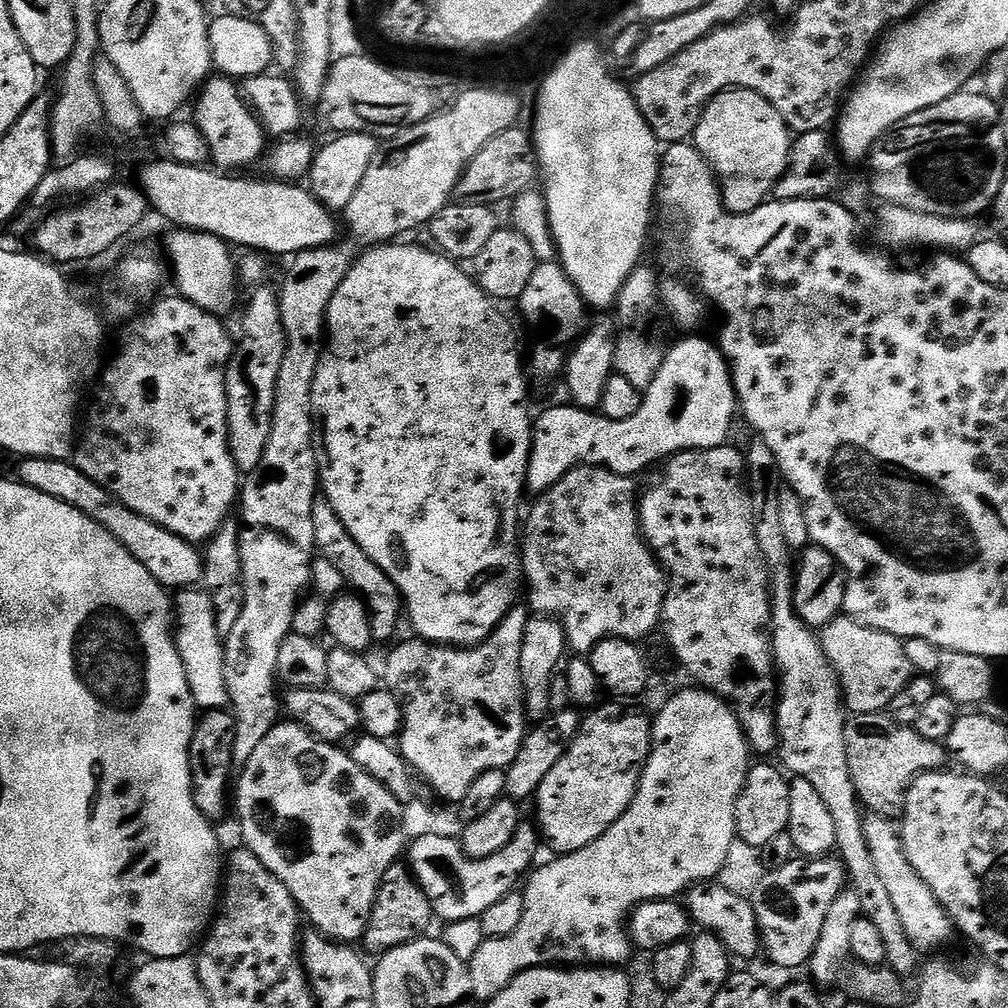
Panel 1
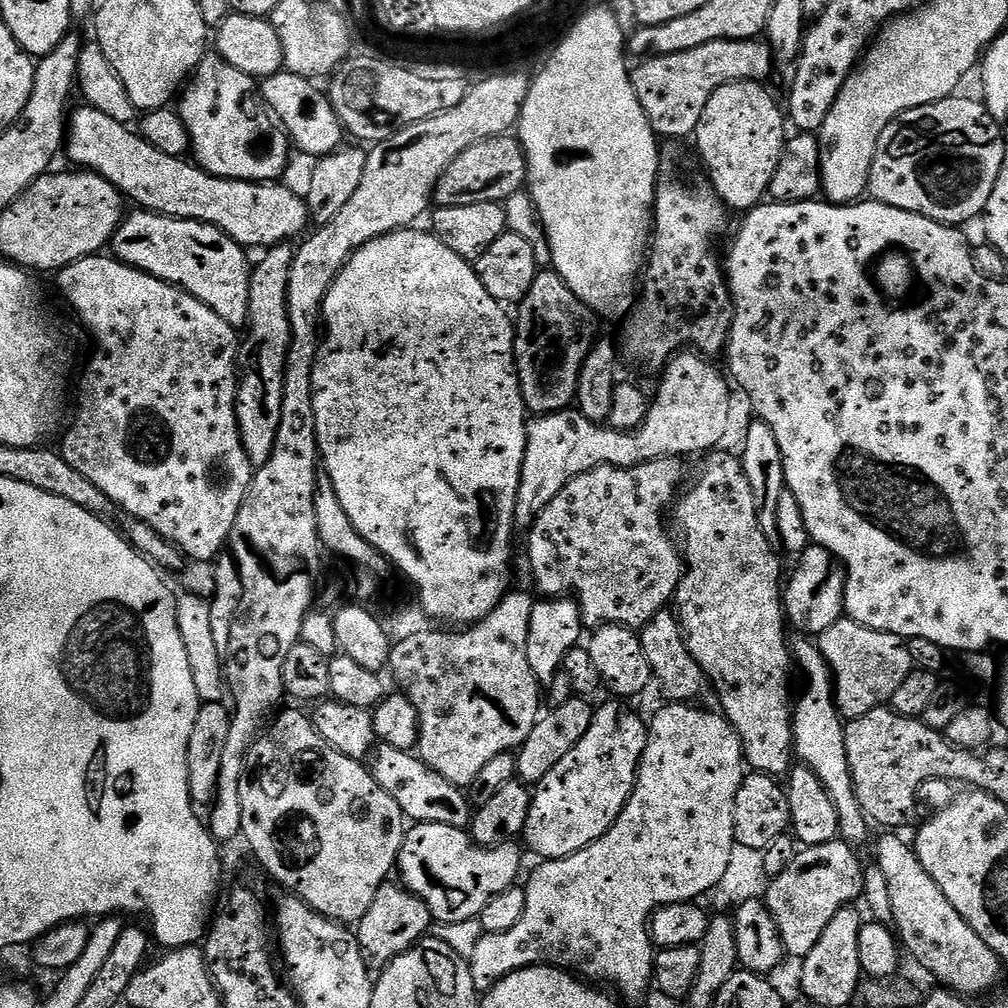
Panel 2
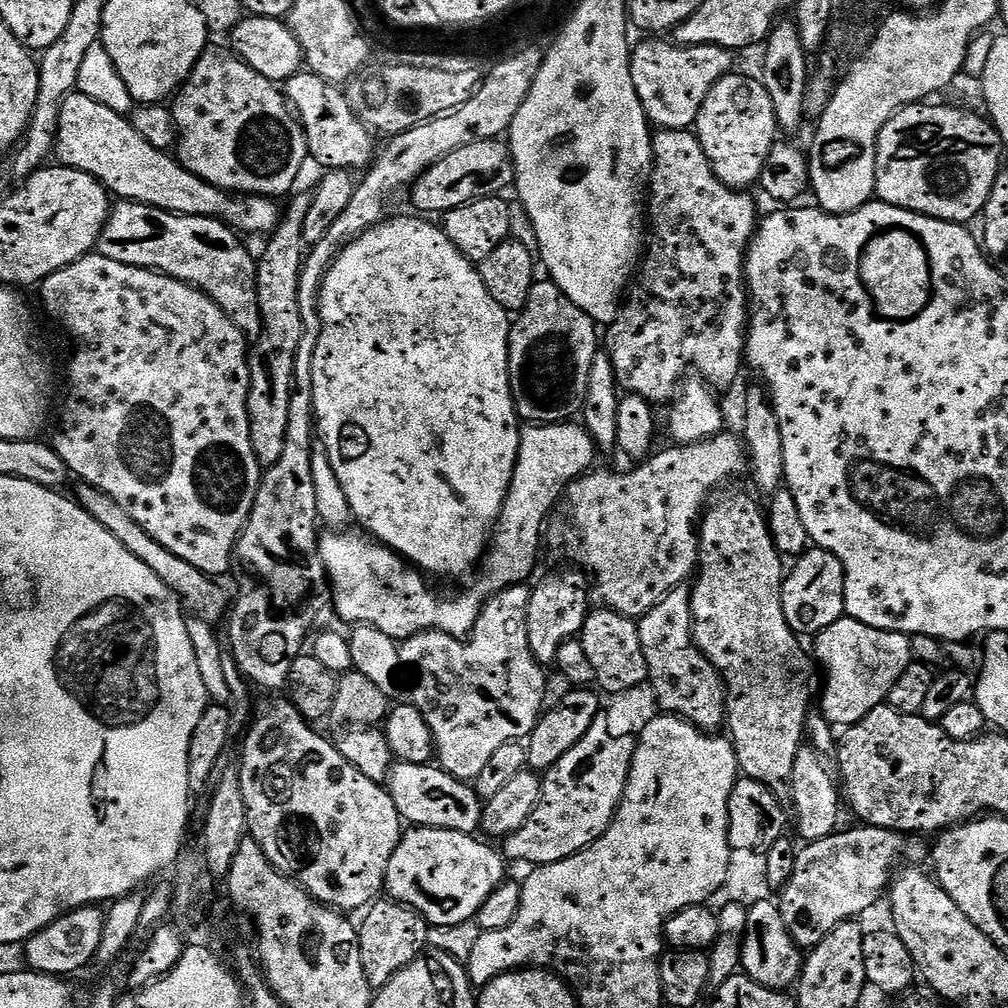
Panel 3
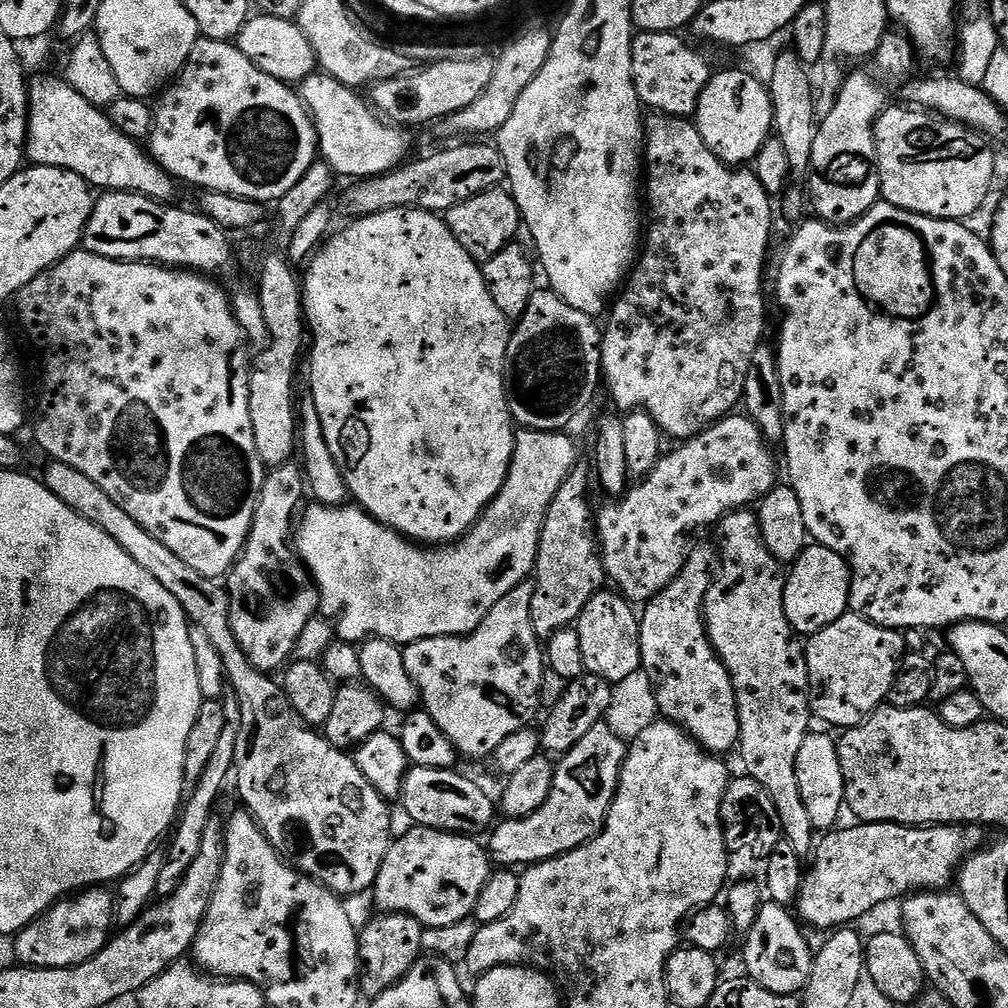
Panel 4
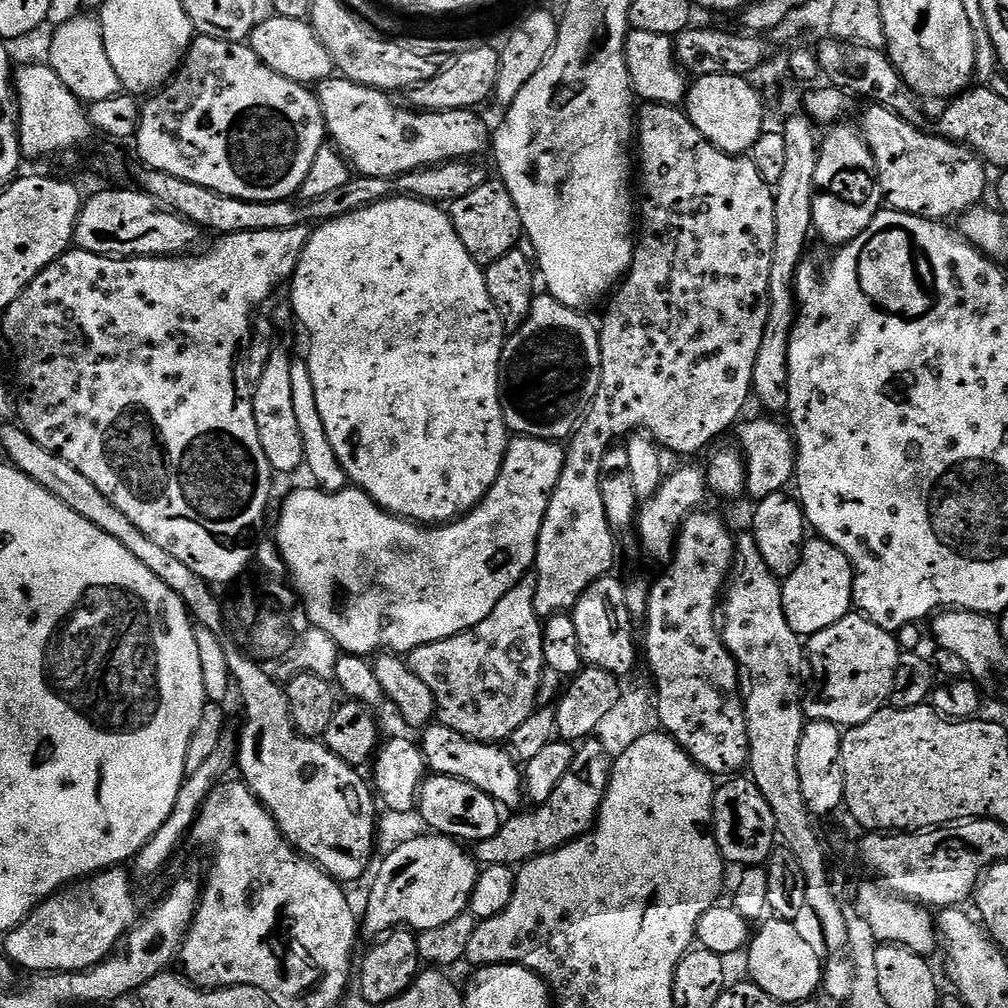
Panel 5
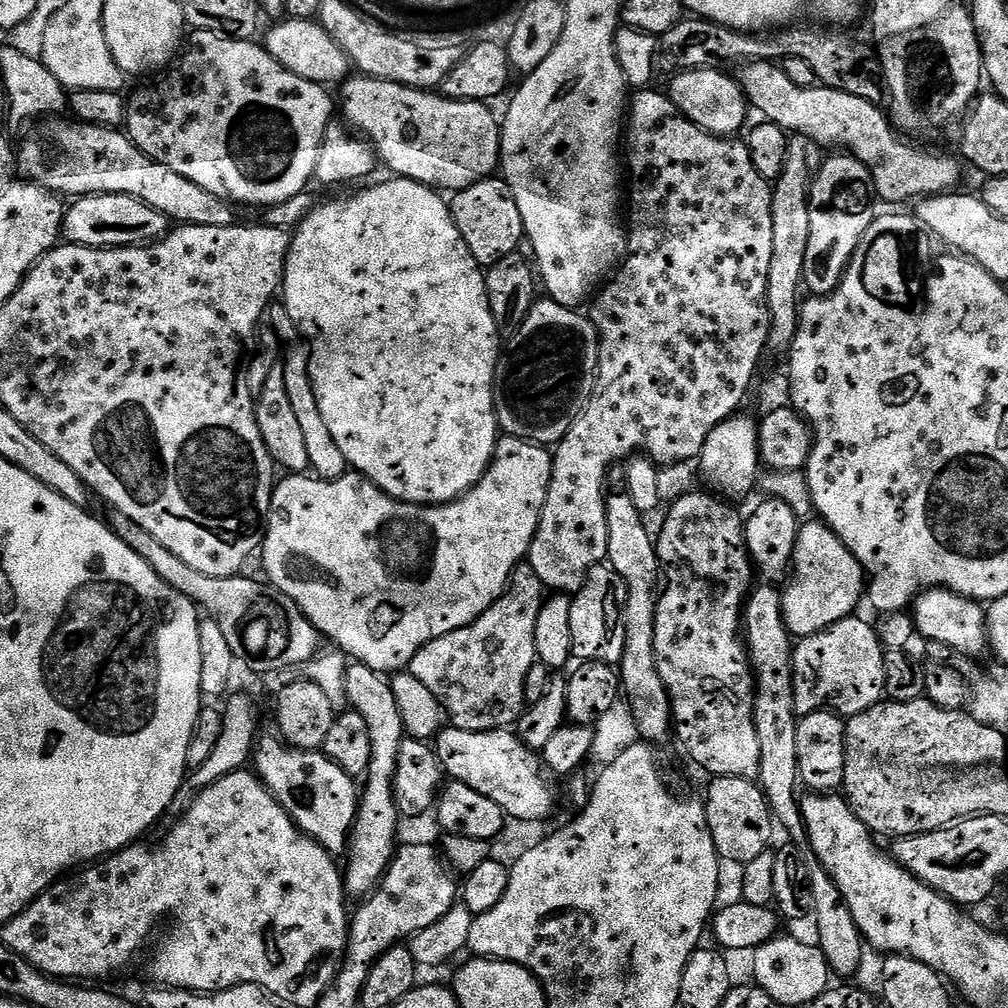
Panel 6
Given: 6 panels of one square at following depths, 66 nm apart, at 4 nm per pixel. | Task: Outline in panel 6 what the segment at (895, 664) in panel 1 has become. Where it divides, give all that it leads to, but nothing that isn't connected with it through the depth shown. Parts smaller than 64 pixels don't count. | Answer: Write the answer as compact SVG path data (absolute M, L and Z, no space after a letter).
M853 614L847 616L844 620L840 620L834 626L830 626L826 630L822 630L818 634L813 636L803 637L793 647L792 650L792 669L794 670L794 706L796 707L797 717L809 716L815 712L823 712L825 710L830 712L835 712L837 716L841 718L851 718L862 714L866 710L873 708L875 704L881 703L885 699L886 693L884 691L884 683L886 682L886 666L884 665L884 657L886 655L886 648L884 644L881 643L881 633L871 628L864 620L859 620L859 615Z

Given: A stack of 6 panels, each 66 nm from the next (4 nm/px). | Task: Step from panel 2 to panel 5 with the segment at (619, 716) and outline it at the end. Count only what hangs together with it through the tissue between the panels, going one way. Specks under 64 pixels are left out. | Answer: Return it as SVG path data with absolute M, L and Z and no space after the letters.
M589 738L575 749L572 757L572 769L566 774L566 778L562 778L562 782L558 782L558 786L554 786L554 794L550 794L550 798L546 803L533 807L532 812L521 811L519 814L512 816L501 823L498 834L494 834L494 838L486 838L481 844L475 845L474 856L481 865L485 864L510 864L519 866L525 860L532 860L535 856L541 856L547 852L553 852L555 848L560 848L564 844L577 840L579 836L587 836L592 830L592 825L596 823L596 815L600 812L600 807L604 801L604 795L608 789L608 783L612 777L613 757L608 756L606 750L600 745L596 738Z

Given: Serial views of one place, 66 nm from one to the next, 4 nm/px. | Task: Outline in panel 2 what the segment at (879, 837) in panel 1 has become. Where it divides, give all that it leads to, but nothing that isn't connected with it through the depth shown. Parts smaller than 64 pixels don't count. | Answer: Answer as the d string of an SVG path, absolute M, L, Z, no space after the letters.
M884 834L876 844L874 862L886 874L890 886L890 906L892 907L891 923L902 945L928 972L936 975L937 985L947 991L965 998L977 998L988 992L1000 980L1002 965L998 954L990 950L978 934L950 906L950 898L942 894L938 882L926 874L926 866L916 857L916 849L911 843L903 840L900 834Z

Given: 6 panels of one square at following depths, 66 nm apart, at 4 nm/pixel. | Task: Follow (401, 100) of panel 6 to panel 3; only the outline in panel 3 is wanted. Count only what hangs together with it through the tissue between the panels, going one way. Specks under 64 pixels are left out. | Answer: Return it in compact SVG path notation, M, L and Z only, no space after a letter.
M301 70L283 81L282 91L288 98L288 103L297 120L304 127L308 155L317 160L324 170L364 170L371 165L377 151L373 133L350 110L343 91L335 84L327 84L314 73Z

